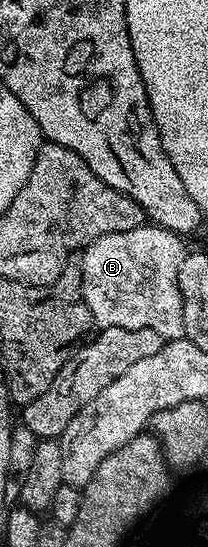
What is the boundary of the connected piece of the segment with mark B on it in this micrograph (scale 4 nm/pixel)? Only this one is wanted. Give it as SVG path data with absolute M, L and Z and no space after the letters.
M144 223L137 226L136 229L129 231L117 231L116 233L107 233L104 237L98 237L96 241L91 242L82 250L83 262L81 268L83 270L83 299L89 311L91 312L91 320L96 326L108 329L109 327L129 327L130 329L152 329L157 331L157 335L161 335L164 339L179 339L183 337L183 316L181 315L181 291L179 290L179 272L181 271L181 263L185 259L185 255L189 252L188 246L183 246L184 238L180 234L163 229L154 223Z

